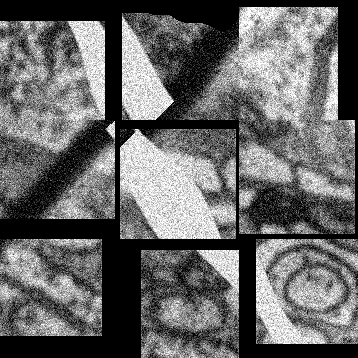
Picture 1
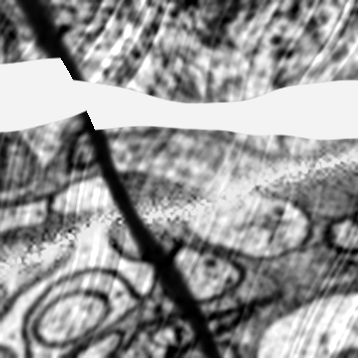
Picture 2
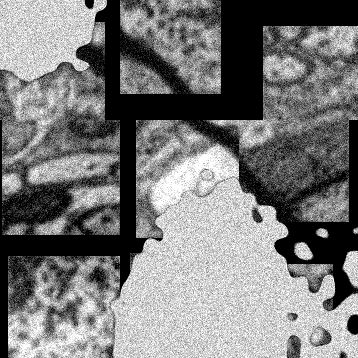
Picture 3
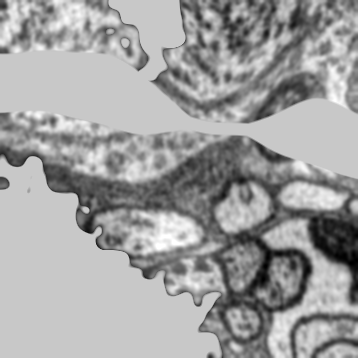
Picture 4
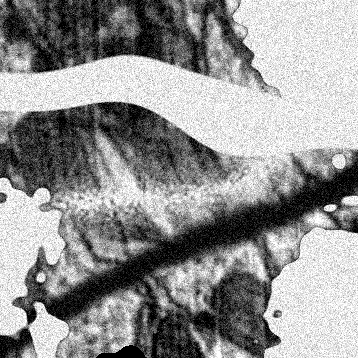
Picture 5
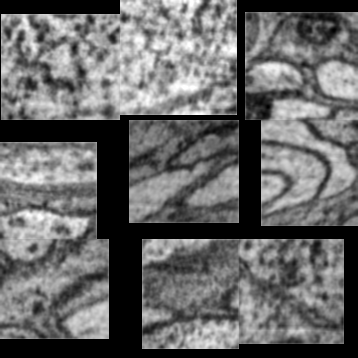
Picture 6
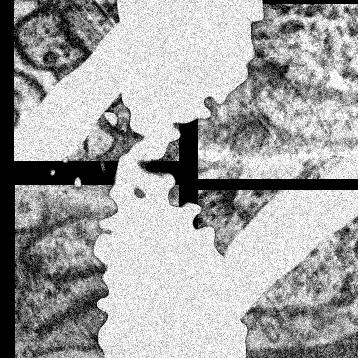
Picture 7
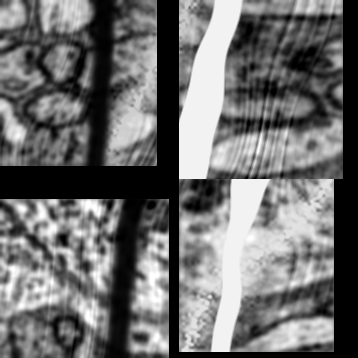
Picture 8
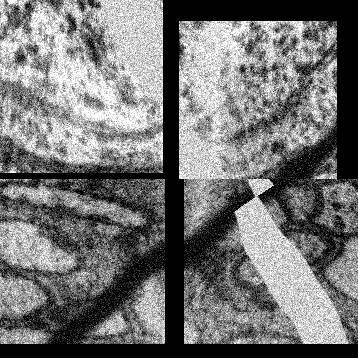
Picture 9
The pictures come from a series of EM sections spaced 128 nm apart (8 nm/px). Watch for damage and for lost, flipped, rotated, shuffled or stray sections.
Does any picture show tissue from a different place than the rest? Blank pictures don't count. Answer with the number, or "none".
5

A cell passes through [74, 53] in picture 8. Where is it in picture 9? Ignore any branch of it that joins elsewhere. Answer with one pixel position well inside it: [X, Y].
[299, 200]

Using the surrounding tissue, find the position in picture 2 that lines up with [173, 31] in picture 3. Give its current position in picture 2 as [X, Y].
[177, 49]

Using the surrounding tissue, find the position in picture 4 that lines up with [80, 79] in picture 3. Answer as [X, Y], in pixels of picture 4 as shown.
[291, 45]

